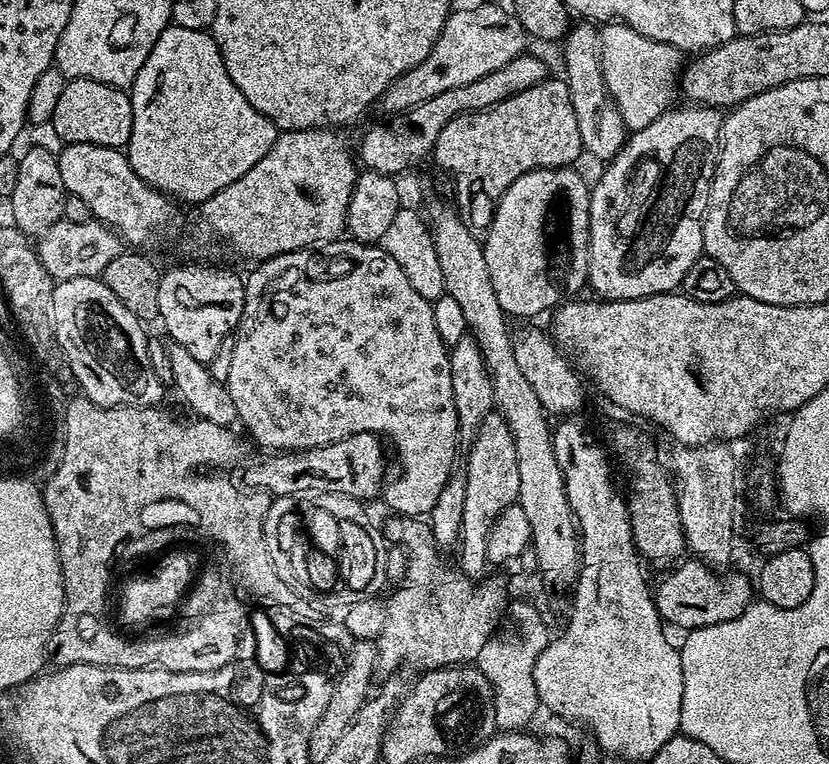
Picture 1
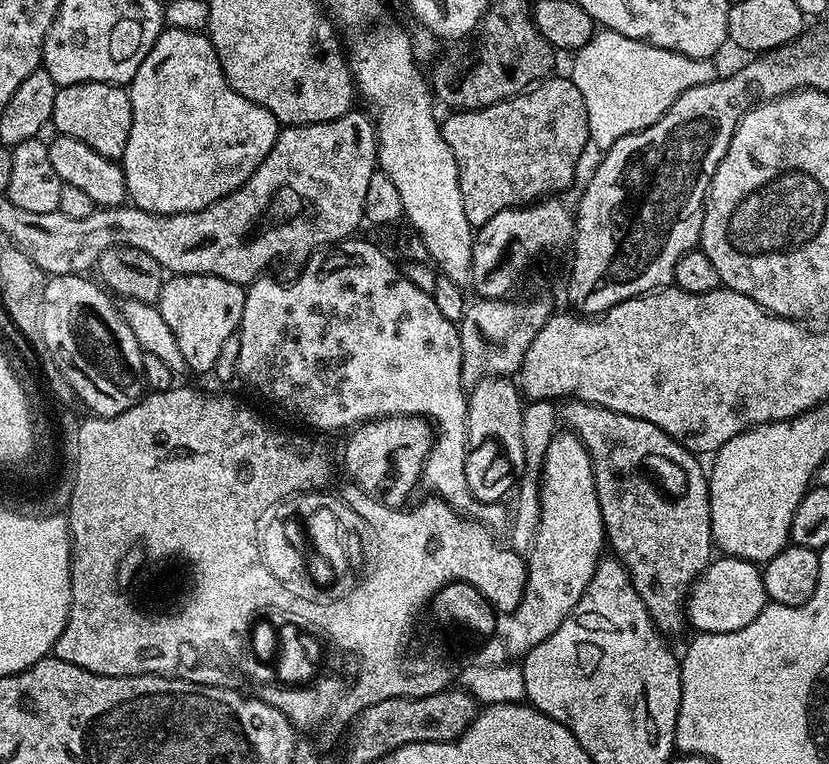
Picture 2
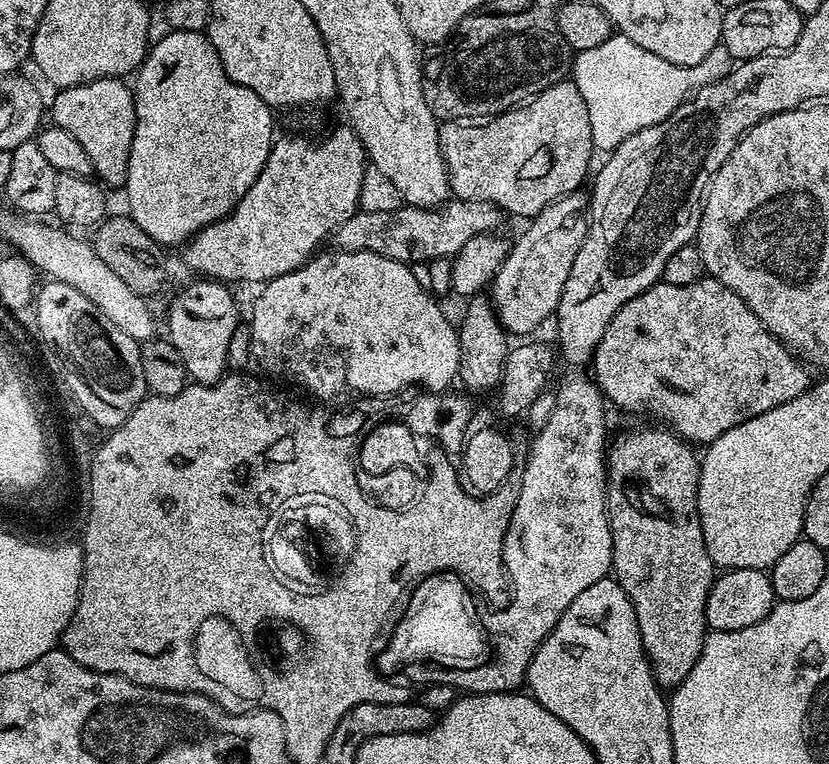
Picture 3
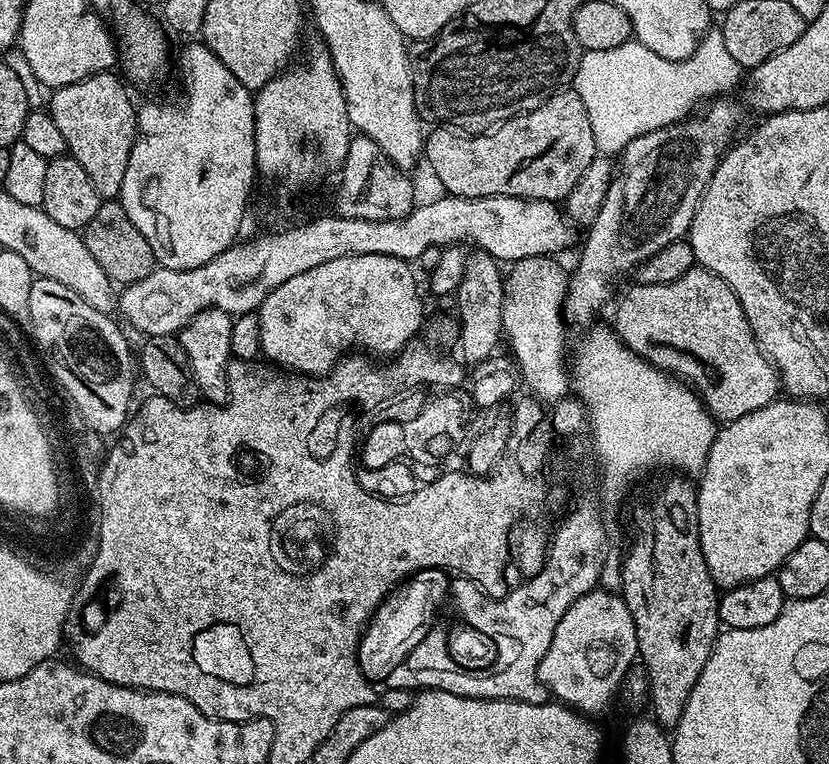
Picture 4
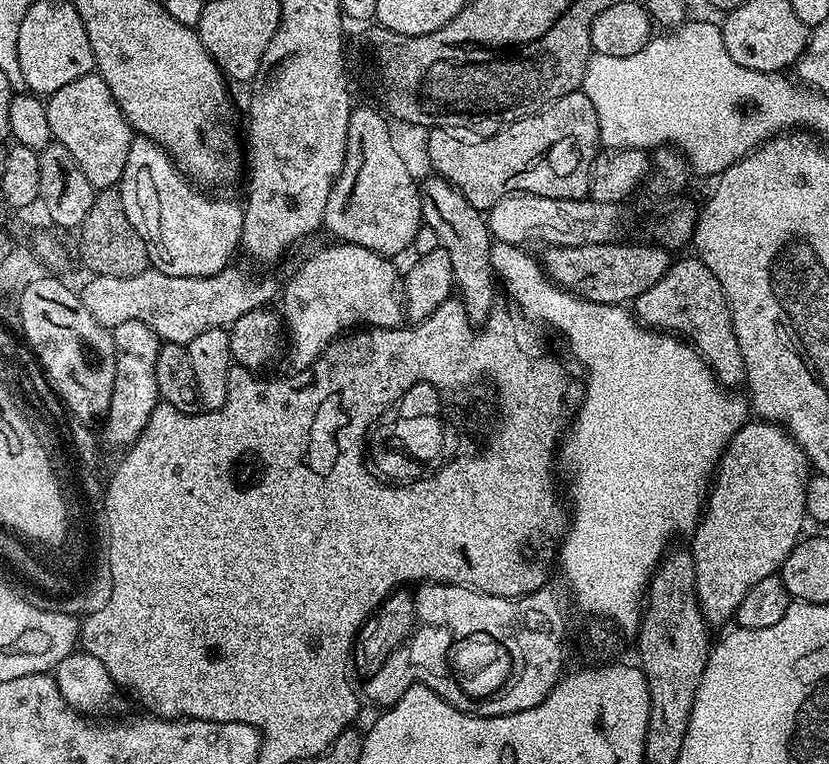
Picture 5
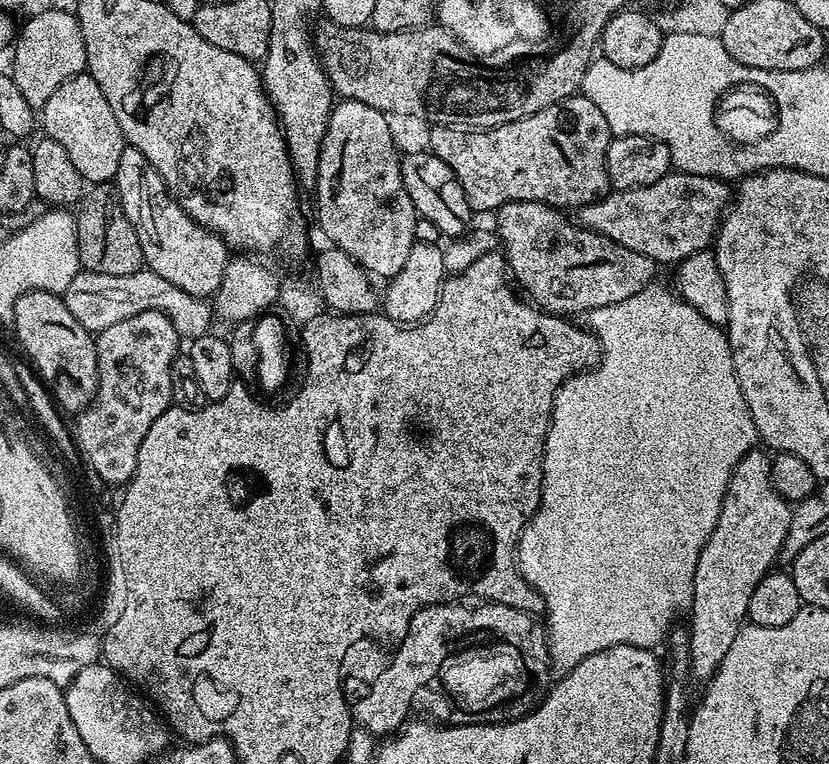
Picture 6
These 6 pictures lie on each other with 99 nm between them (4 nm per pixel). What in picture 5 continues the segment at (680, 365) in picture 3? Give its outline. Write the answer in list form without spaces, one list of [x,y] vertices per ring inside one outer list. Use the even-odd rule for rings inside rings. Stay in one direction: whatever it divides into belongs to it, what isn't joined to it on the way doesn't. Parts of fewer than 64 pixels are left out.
[[[689,254],[685,260],[673,259],[666,274],[662,274],[662,278],[658,278],[658,282],[654,282],[654,286],[634,302],[634,315],[643,327],[687,340],[712,367],[721,384],[736,386],[732,384],[745,383],[744,359],[734,334],[728,299],[716,275],[695,255]]]

